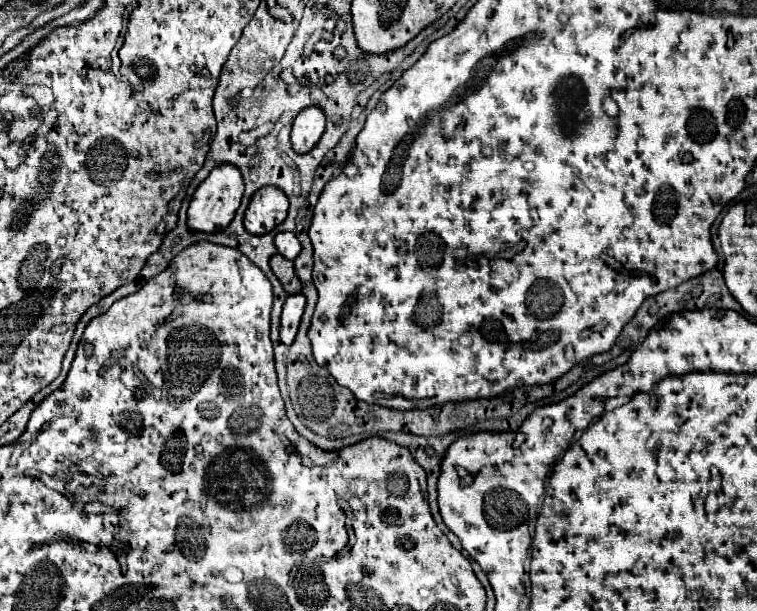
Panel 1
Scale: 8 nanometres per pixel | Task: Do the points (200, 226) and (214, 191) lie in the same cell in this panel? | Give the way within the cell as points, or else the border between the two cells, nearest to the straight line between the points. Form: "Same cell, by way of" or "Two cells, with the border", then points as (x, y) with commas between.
Same cell, by way of (211, 203)

